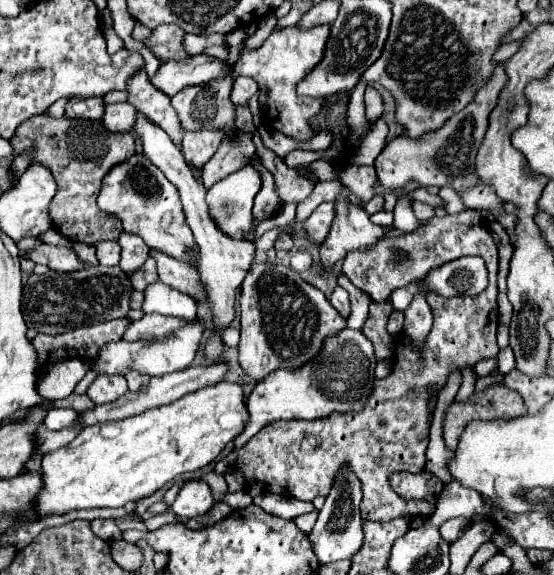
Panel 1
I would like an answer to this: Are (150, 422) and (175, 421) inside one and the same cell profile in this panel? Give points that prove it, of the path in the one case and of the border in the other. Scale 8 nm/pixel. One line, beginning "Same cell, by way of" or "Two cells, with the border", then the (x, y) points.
Same cell, by way of (162, 421)

